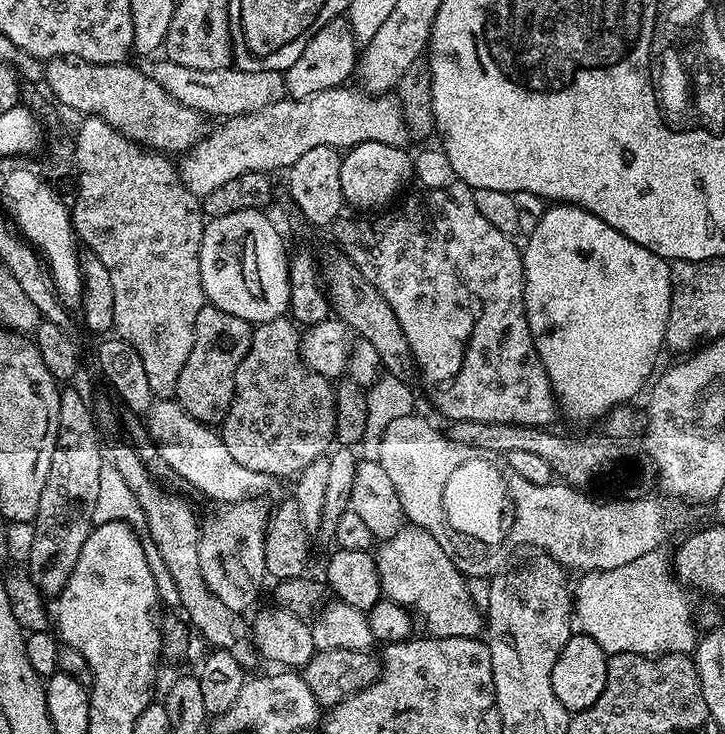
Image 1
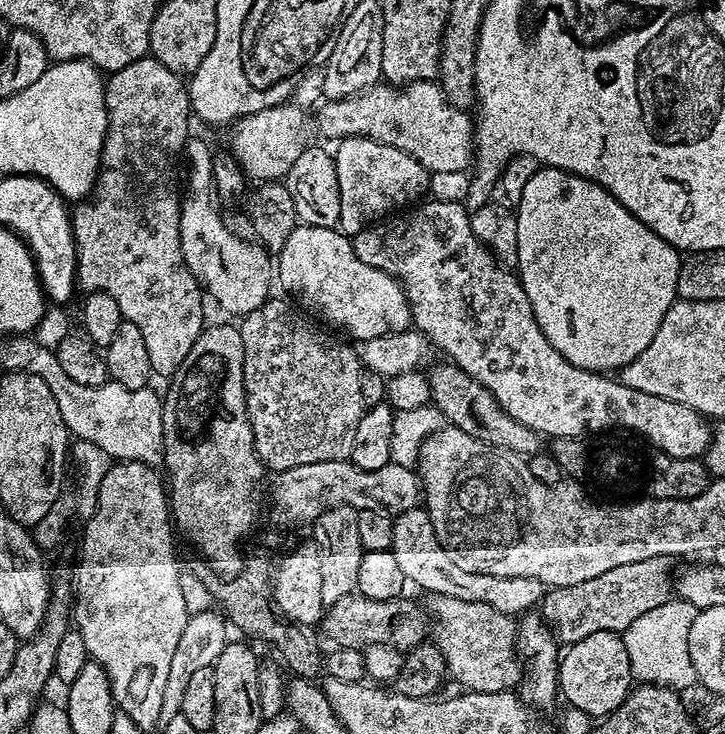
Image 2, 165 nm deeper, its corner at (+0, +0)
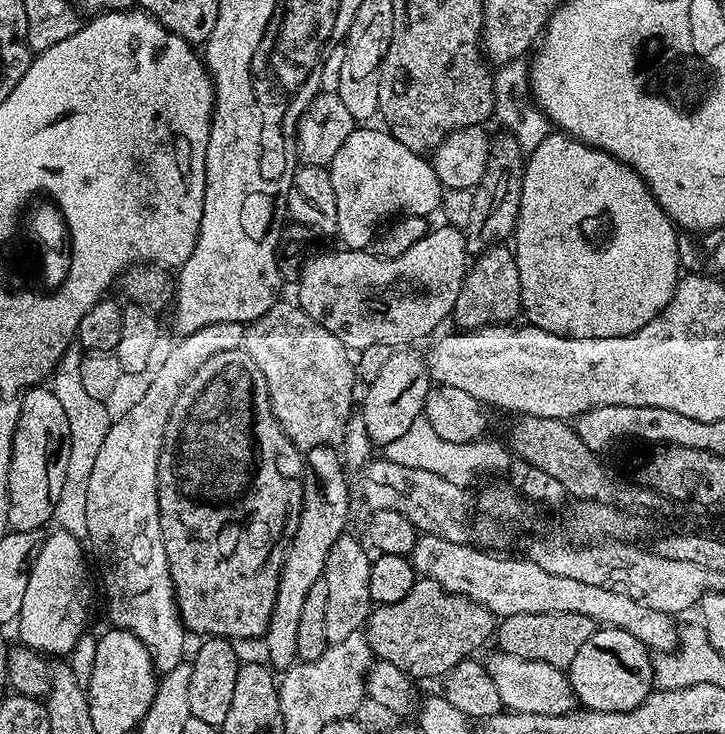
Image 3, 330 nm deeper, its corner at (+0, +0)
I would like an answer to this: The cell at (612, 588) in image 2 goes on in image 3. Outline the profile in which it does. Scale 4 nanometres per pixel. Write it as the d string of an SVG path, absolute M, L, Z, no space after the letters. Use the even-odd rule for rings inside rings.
M514 614L499 621L494 640L500 643L497 645L501 652L566 670L597 627L596 621L586 614Z

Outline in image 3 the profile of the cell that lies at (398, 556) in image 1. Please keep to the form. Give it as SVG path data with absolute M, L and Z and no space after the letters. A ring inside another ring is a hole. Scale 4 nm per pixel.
M499 650L493 652L493 656L486 660L486 667L490 678L494 678L494 686L498 686L498 694L507 711L522 714L566 714L577 707L578 701L572 693L565 669L555 668L546 662L518 658Z

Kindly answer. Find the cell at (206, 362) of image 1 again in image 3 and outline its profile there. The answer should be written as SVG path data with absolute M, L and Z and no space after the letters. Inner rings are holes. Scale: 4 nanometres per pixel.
M226 350L222 354L214 354L214 358L206 358L206 362L198 366L194 378L186 382L182 394L178 394L178 402L174 402L174 410L170 410L170 422L166 422L166 434L162 442L156 477L158 478L158 510L162 526L162 542L166 546L168 569L176 591L176 608L180 611L180 621L185 629L189 633L197 632L200 638L227 638L233 641L263 637L268 629L270 614L274 610L278 582L284 569L284 559L298 530L304 501L306 456L282 430L272 409L270 394L266 388L266 378L262 378L262 370L258 370L254 358L250 358L245 351Z

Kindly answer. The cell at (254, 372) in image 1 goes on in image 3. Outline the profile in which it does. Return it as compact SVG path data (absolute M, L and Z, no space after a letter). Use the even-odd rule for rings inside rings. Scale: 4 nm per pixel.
M287 298L276 301L266 314L262 314L247 325L244 334L243 351L262 370L266 378L266 388L270 402L282 430L292 439L292 443L301 450L336 446L344 439L348 423L354 419L352 412L352 391L358 385L358 377L350 350L330 330L315 321L300 305Z

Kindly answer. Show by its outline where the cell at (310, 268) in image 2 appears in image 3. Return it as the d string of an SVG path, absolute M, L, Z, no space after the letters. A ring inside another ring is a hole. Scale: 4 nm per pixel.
M441 224L442 226L429 229L428 233L414 242L410 249L404 251L402 254L393 257L381 257L376 253L368 251L367 249L345 249L340 248L338 252L330 254L322 254L316 258L305 261L301 267L300 281L296 285L298 297L296 297L297 304L304 312L310 314L315 321L324 326L326 330L330 330L335 337L338 337L347 348L354 352L359 352L365 349L366 346L378 345L386 343L393 348L404 348L413 344L428 335L430 335L444 320L448 320L453 310L454 303L457 302L458 293L461 290L462 282L470 262L470 253L467 245L467 235L455 225Z

